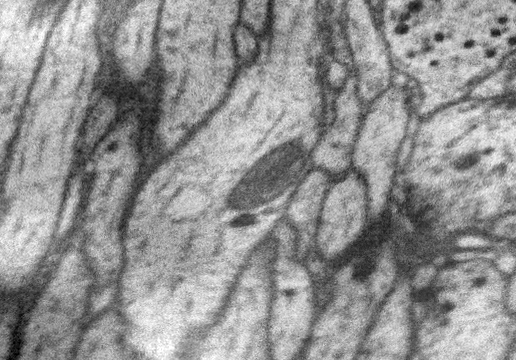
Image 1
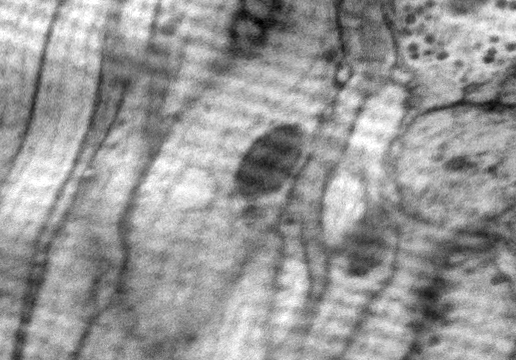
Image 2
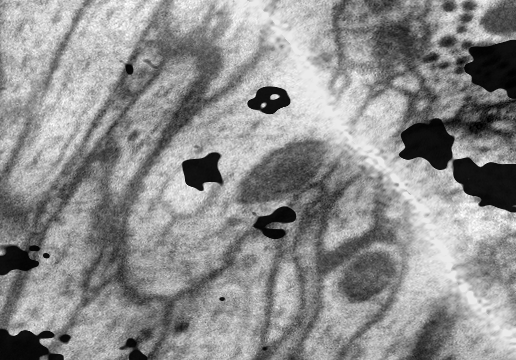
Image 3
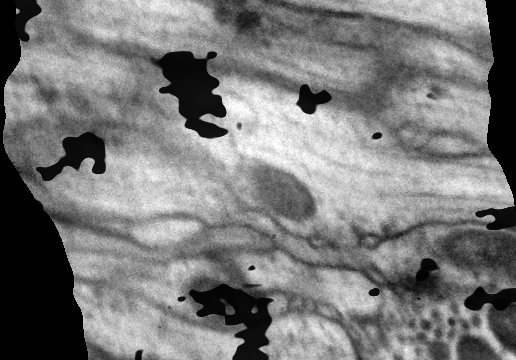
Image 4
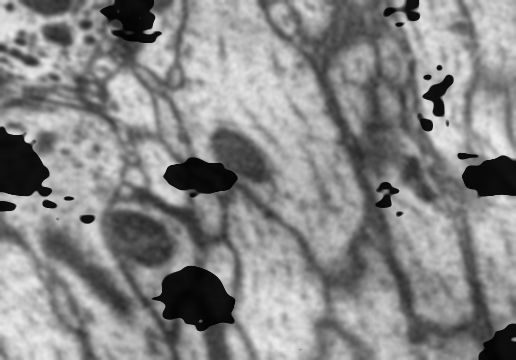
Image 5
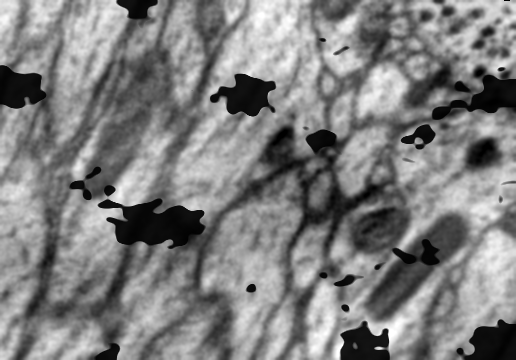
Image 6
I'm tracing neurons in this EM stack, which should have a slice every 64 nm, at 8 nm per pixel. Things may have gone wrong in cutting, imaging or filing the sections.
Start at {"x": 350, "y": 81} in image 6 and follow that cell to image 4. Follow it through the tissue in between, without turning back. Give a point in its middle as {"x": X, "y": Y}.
{"x": 313, "y": 257}

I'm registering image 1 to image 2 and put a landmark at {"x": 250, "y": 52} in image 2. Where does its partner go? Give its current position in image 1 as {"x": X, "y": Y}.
{"x": 247, "y": 60}

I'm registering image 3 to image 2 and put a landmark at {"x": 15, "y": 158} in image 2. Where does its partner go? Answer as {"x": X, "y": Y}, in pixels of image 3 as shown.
{"x": 30, "y": 123}

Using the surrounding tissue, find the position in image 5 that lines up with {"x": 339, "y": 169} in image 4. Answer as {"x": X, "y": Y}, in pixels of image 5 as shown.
{"x": 254, "y": 96}

